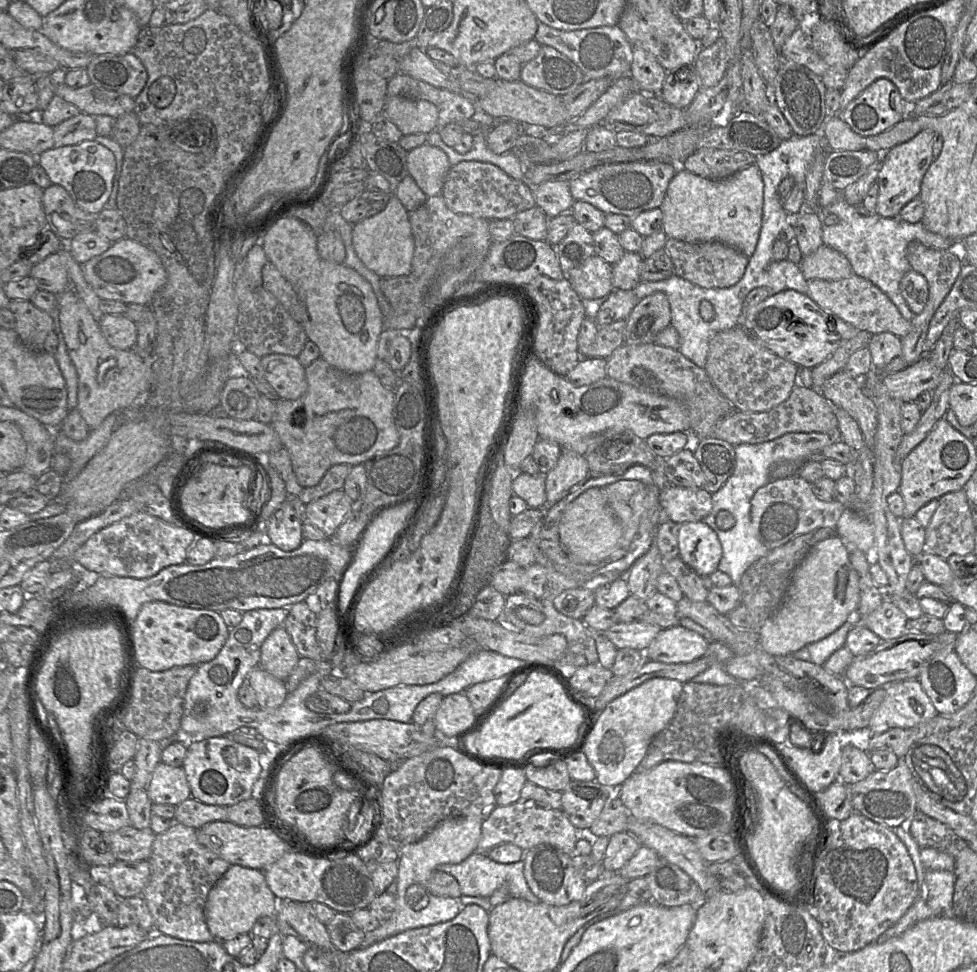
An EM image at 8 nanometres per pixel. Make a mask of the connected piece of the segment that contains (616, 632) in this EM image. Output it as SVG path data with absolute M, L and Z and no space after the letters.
M618 622L601 633L617 649L632 648L644 652L660 630L658 626L642 622Z

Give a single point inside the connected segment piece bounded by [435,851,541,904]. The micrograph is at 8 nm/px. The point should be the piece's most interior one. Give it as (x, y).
(478, 875)

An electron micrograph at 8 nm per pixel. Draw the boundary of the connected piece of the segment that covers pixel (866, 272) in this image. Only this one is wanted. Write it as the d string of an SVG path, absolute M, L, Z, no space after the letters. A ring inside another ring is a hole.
M843 196L836 202L824 207L817 207L822 225L823 244L843 254L851 264L854 274L871 281L882 290L897 307L900 314L911 321L915 314L911 311L900 291L902 277L911 270L907 259L907 247L912 241L941 250L956 250L959 242L930 232L922 222L909 223L900 218L885 218L878 214L863 216L855 206L848 204ZM835 214L839 223L834 226L825 225L824 218Z

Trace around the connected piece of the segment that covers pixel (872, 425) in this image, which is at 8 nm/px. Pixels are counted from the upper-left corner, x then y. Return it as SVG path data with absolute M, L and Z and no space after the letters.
M843 370L827 379L820 393L835 407L846 411L858 424L864 445L871 450L877 429L877 408L861 389L860 379L853 379Z

